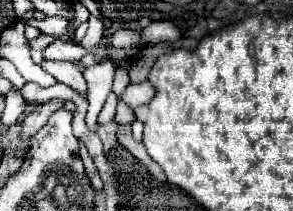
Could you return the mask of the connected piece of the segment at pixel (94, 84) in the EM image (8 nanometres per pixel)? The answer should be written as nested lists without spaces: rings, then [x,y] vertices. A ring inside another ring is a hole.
[[[105,60],[101,64],[89,66],[83,76],[87,80],[89,86],[89,108],[87,108],[87,126],[91,130],[97,130],[97,116],[111,92],[111,84],[113,84],[113,76],[115,76],[115,64],[111,60]]]

